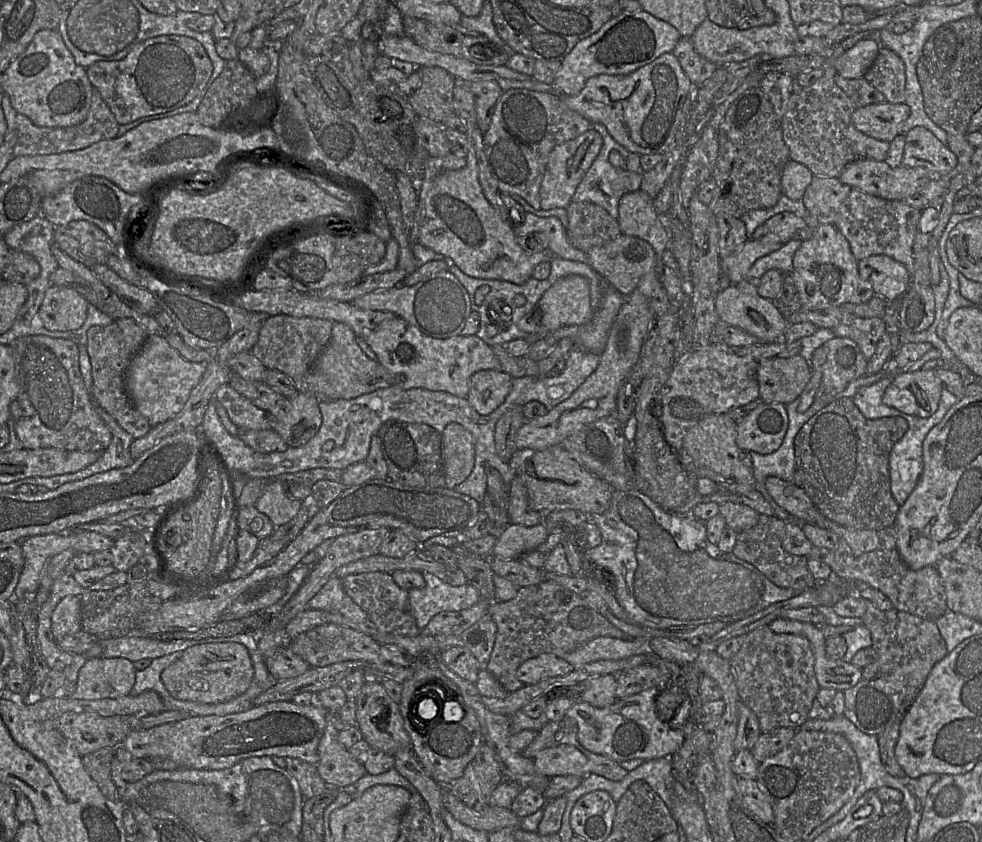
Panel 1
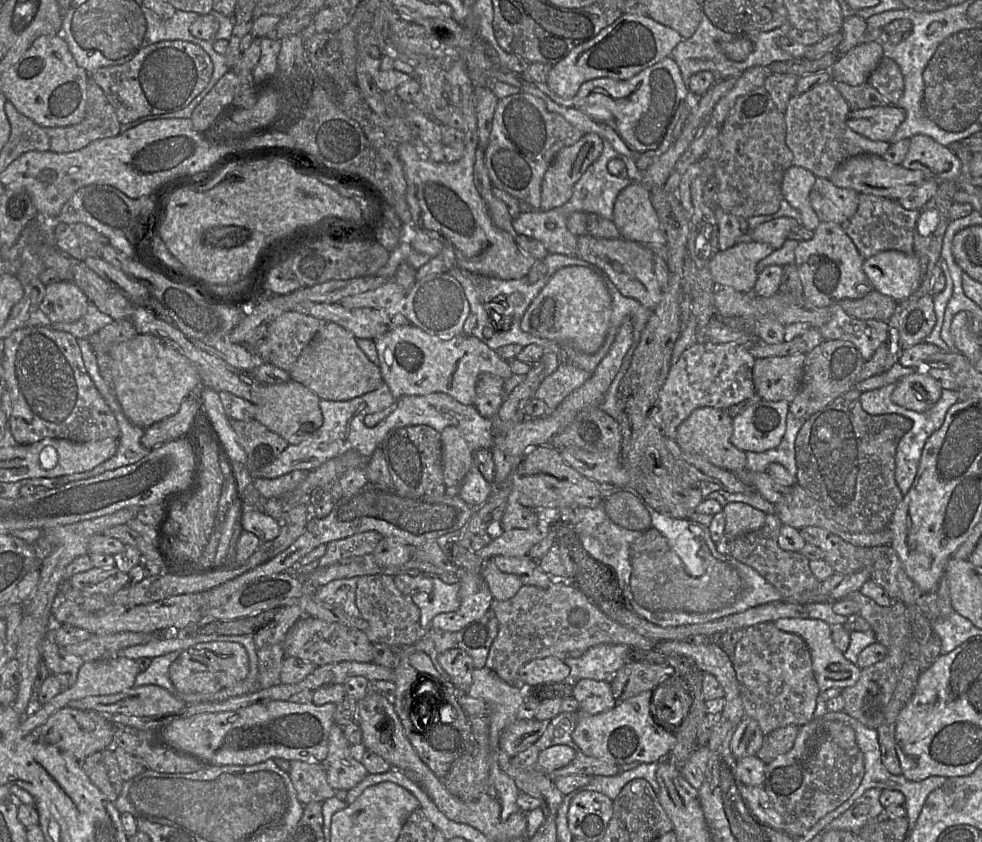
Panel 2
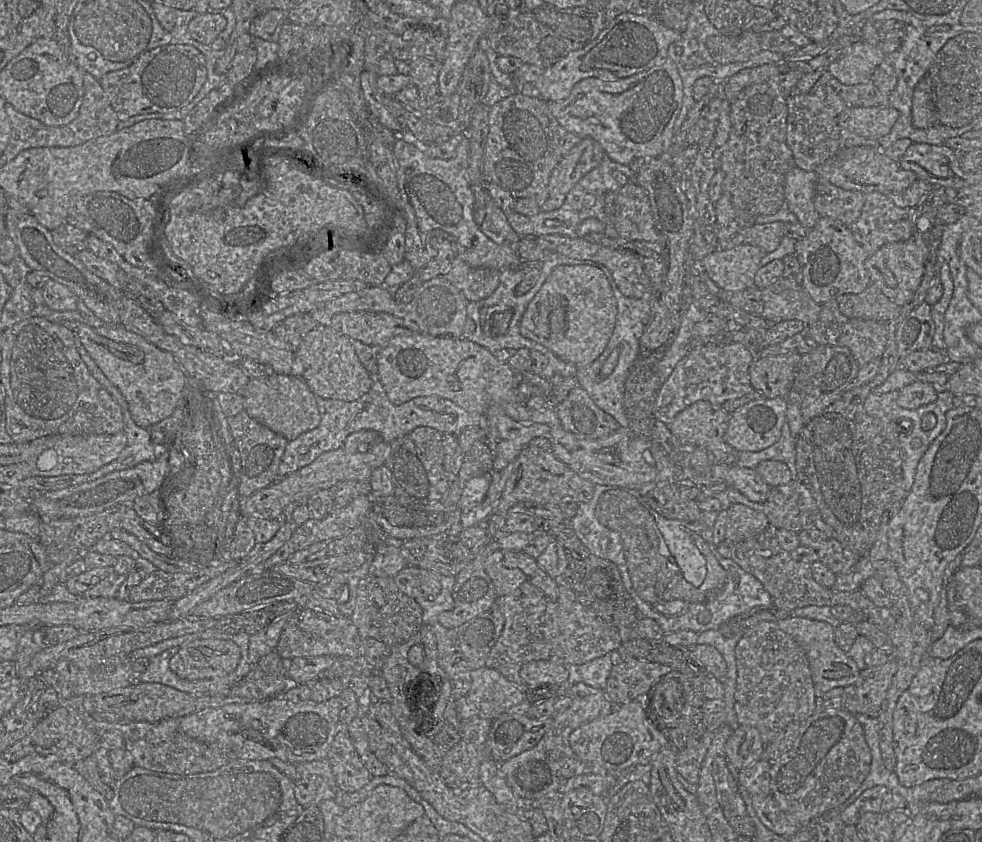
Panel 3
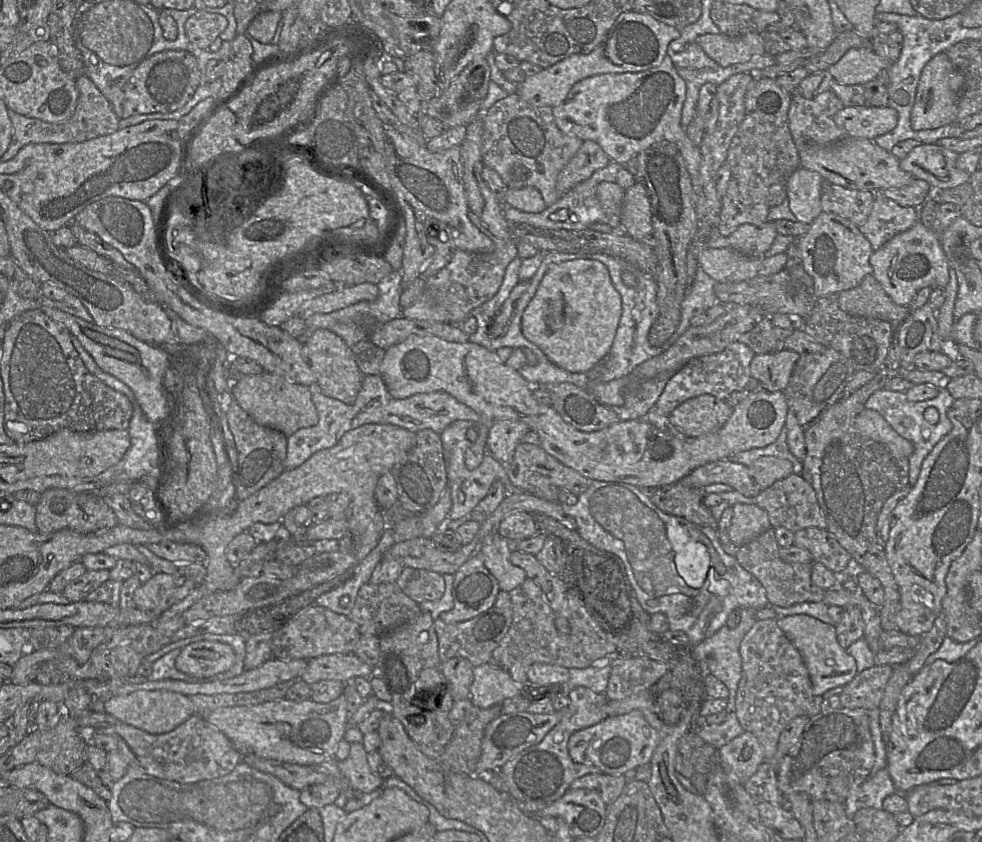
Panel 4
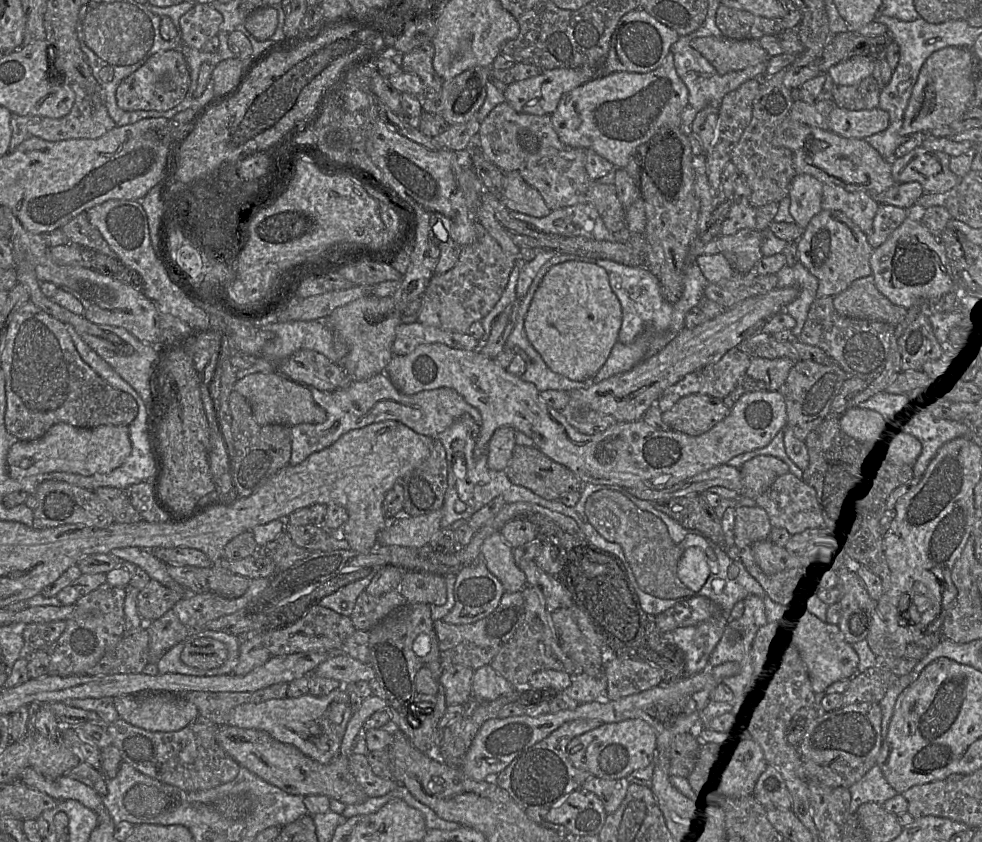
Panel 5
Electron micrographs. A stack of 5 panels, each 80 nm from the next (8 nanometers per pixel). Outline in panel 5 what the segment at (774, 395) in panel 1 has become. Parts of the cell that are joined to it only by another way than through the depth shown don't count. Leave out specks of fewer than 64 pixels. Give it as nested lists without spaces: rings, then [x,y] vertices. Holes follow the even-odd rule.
[[[752,357],[747,375],[763,381],[767,390],[780,391],[795,364],[789,358]]]

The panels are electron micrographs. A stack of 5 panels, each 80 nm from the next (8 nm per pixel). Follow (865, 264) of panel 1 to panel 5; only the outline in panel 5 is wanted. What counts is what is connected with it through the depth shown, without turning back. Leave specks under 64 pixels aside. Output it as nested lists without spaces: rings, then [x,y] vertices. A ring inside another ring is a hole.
[[[914,211],[914,215],[909,215],[881,246],[874,249],[870,266],[876,287],[893,304],[909,309],[913,305],[927,303],[932,298],[945,296],[954,289],[945,248],[938,236],[929,231],[921,222],[918,212]]]

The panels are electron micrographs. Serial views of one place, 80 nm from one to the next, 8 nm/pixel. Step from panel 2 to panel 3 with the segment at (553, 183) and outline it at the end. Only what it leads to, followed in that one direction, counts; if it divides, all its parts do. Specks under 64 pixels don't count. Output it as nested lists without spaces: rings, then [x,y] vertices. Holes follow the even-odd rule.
[[[583,138],[553,168],[548,184],[548,198],[543,211],[560,208],[569,191],[589,171],[599,166],[606,156],[601,144],[593,138]]]

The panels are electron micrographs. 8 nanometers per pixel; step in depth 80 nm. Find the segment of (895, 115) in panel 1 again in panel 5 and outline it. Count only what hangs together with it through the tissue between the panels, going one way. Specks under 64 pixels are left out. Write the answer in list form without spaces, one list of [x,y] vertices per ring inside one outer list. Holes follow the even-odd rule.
[[[835,107],[829,115],[829,130],[845,138],[865,139],[882,131],[890,124],[890,114],[879,107],[847,110]]]

